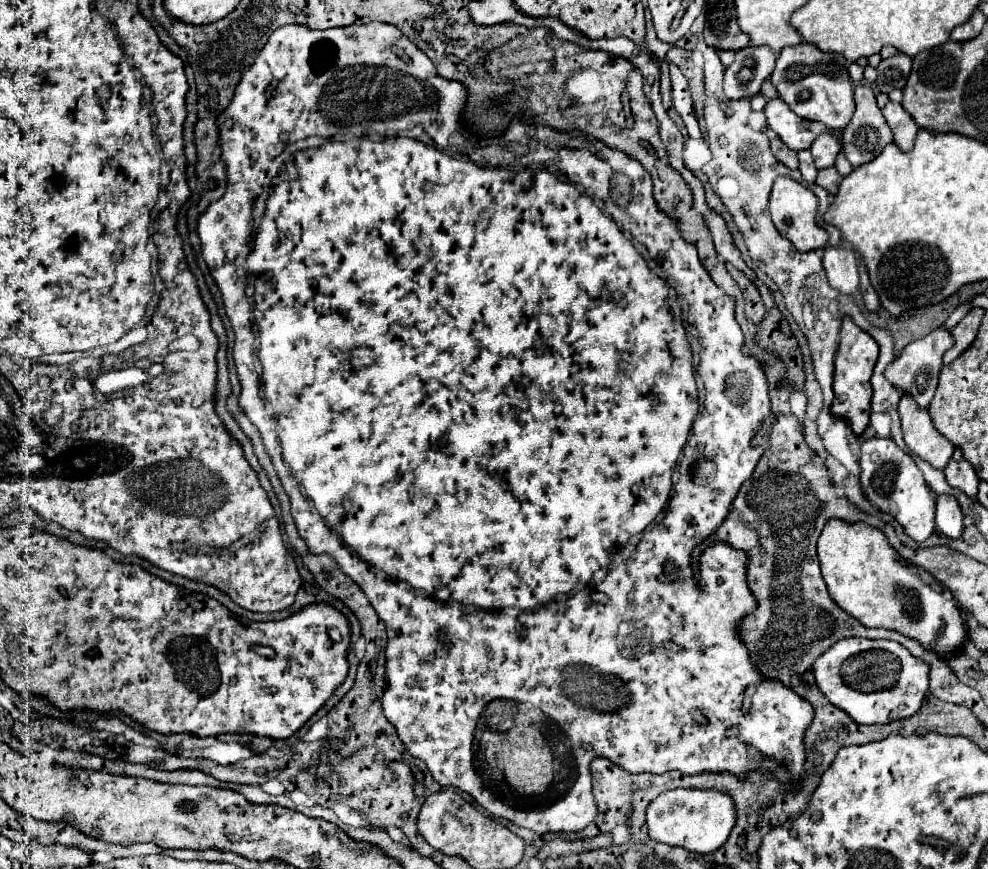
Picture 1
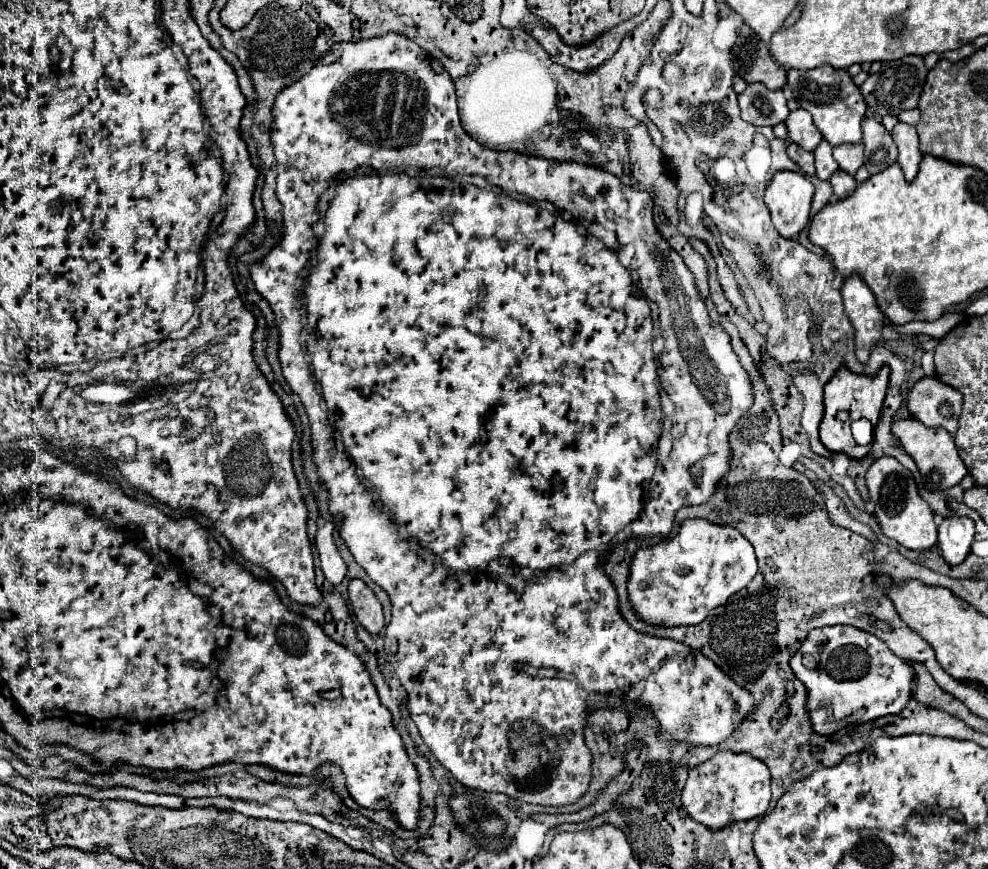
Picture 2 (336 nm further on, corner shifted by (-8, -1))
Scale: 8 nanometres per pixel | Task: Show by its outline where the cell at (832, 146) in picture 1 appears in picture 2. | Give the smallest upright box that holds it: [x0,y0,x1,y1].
[833,143,865,175]

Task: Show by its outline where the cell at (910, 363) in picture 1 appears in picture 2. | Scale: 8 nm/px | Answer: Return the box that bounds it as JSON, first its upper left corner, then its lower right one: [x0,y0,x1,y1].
[907,377,963,435]

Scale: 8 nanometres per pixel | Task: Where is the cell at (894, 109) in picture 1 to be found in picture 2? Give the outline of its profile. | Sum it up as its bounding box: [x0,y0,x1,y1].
[893,123,923,183]

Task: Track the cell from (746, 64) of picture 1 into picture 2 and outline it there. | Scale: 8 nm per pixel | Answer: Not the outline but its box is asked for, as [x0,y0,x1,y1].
[739,83,789,127]

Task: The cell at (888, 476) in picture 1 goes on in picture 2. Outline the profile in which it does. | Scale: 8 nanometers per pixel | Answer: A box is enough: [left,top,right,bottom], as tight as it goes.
[865,457,937,551]

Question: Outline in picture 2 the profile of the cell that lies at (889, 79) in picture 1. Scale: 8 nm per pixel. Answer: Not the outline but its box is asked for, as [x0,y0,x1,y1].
[861,55,929,117]

